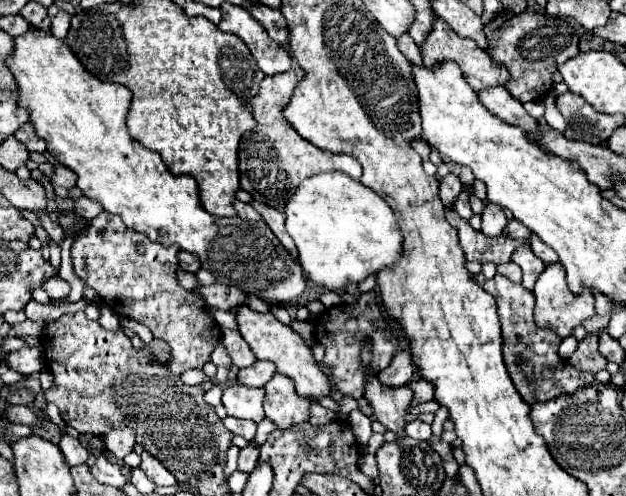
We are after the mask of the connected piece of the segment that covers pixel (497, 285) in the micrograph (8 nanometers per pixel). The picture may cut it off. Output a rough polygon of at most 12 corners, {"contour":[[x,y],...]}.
{"contour":[[485,280],[509,376],[525,402],[591,384],[557,356],[561,338],[533,320],[535,296]]}

